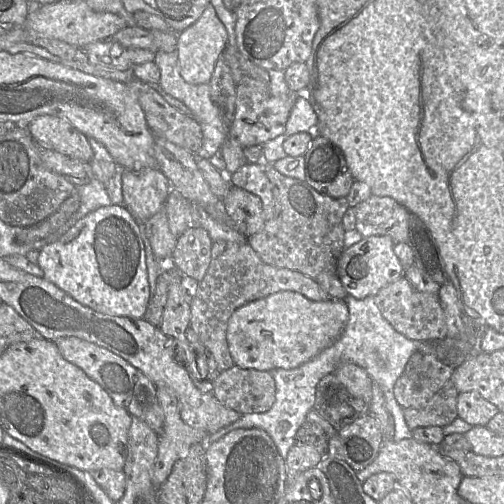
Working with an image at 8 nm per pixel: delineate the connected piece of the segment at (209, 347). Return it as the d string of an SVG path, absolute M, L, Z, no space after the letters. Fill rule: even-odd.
M213 242L210 265L190 303L190 327L222 371L235 365L226 338L228 320L233 312L248 302L280 291L297 292L312 301L331 299L312 278L298 271L277 268L263 262L249 243Z

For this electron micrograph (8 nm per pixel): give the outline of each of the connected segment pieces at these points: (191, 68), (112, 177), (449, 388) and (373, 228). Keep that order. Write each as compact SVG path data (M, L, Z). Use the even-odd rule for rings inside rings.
M208 5L199 19L177 34L179 72L189 84L209 84L215 64L227 46L227 31L212 5Z
M88 138L88 140L93 150L90 166L94 177L105 187L111 205L122 205L122 172L124 168L115 162L100 142L93 138Z
M452 382L446 384L423 409L404 409L405 421L410 430L420 427L445 427L458 418L459 392Z
M372 194L354 208L355 229L363 237L390 236L394 244L408 243L410 212L395 199Z

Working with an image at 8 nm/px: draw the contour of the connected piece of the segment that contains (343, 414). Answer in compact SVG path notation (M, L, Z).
M333 373L319 381L314 408L336 431L369 414L368 403L350 395Z

